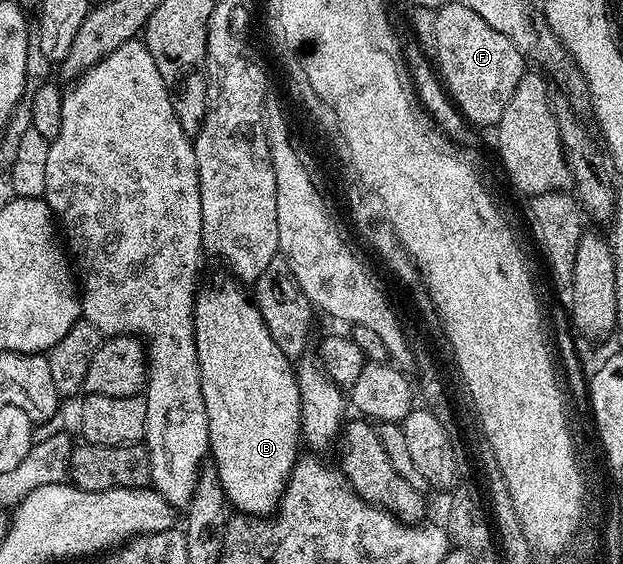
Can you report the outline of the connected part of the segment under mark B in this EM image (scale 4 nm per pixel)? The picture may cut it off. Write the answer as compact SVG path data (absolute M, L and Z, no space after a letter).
M234 278L215 279L208 287L200 286L195 297L195 344L197 345L197 361L201 373L201 397L205 397L205 413L209 417L209 441L211 449L209 452L210 462L215 472L221 477L223 492L227 494L228 504L236 512L256 517L267 517L279 506L279 500L283 497L283 490L287 487L287 479L295 467L296 459L300 458L301 451L301 393L299 392L299 378L292 360L277 349L277 341L269 337L269 329L265 329L265 321L261 313L255 308L254 302L249 298L242 286Z

